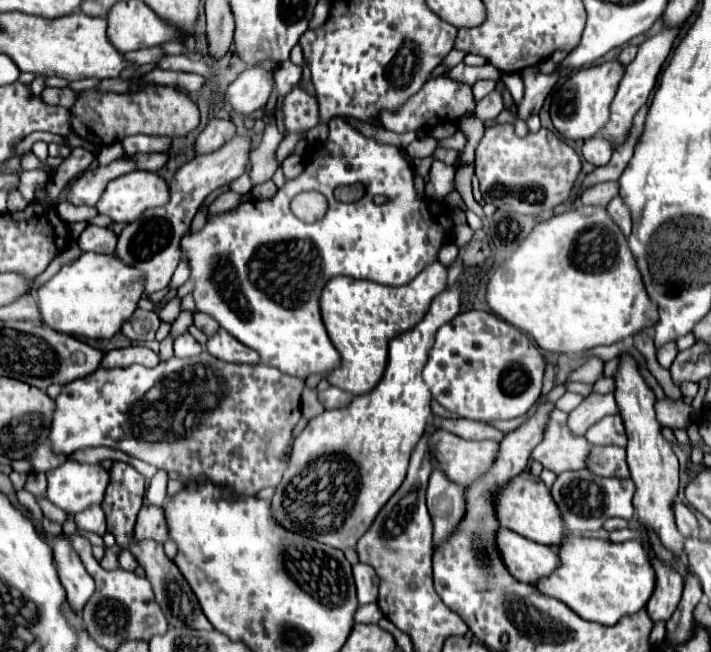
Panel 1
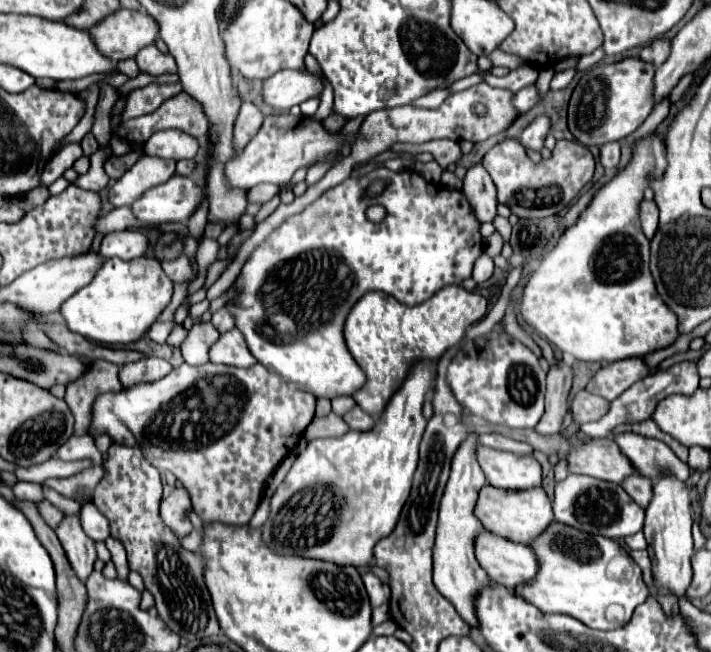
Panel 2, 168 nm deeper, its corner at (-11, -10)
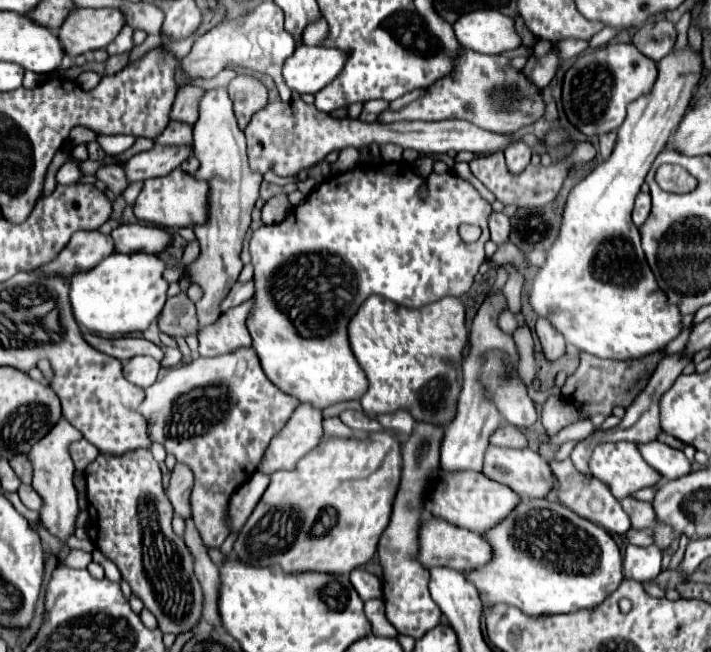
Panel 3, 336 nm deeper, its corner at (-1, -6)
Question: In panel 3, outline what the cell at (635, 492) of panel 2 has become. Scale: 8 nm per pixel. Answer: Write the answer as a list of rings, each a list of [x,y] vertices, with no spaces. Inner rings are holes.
[[[626,497],[622,499],[622,509],[628,513],[632,521],[632,529],[646,529],[656,523],[656,515],[650,503],[642,503],[632,497]]]

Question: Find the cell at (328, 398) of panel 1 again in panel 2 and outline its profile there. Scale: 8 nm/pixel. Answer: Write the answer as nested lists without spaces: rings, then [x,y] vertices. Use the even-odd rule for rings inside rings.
[[[358,405],[354,409],[350,409],[348,413],[344,413],[342,419],[348,423],[350,429],[360,429],[360,431],[372,429],[372,423],[374,423],[374,419],[368,413],[364,413]]]

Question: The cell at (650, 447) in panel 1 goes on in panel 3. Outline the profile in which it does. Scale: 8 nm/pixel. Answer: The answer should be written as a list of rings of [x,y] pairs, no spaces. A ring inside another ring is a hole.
[[[658,523],[656,527],[654,527],[654,531],[656,531],[656,545],[660,547],[660,549],[666,549],[670,543],[672,543],[672,539],[674,539],[674,531],[668,527],[668,525],[664,525],[664,523]]]

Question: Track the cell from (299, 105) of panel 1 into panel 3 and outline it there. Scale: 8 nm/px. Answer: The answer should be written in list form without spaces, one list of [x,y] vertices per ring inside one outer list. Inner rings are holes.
[[[380,99],[368,101],[368,103],[364,103],[364,109],[362,109],[360,119],[362,121],[368,121],[368,123],[374,123],[374,121],[378,121],[378,115],[382,111],[386,111],[386,109],[388,109],[388,101],[380,101]]]

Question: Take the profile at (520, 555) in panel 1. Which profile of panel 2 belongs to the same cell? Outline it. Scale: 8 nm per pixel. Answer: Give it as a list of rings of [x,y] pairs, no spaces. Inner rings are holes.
[[[482,531],[476,537],[476,559],[494,583],[508,589],[528,583],[540,569],[538,559],[528,545],[512,543],[490,531]]]

